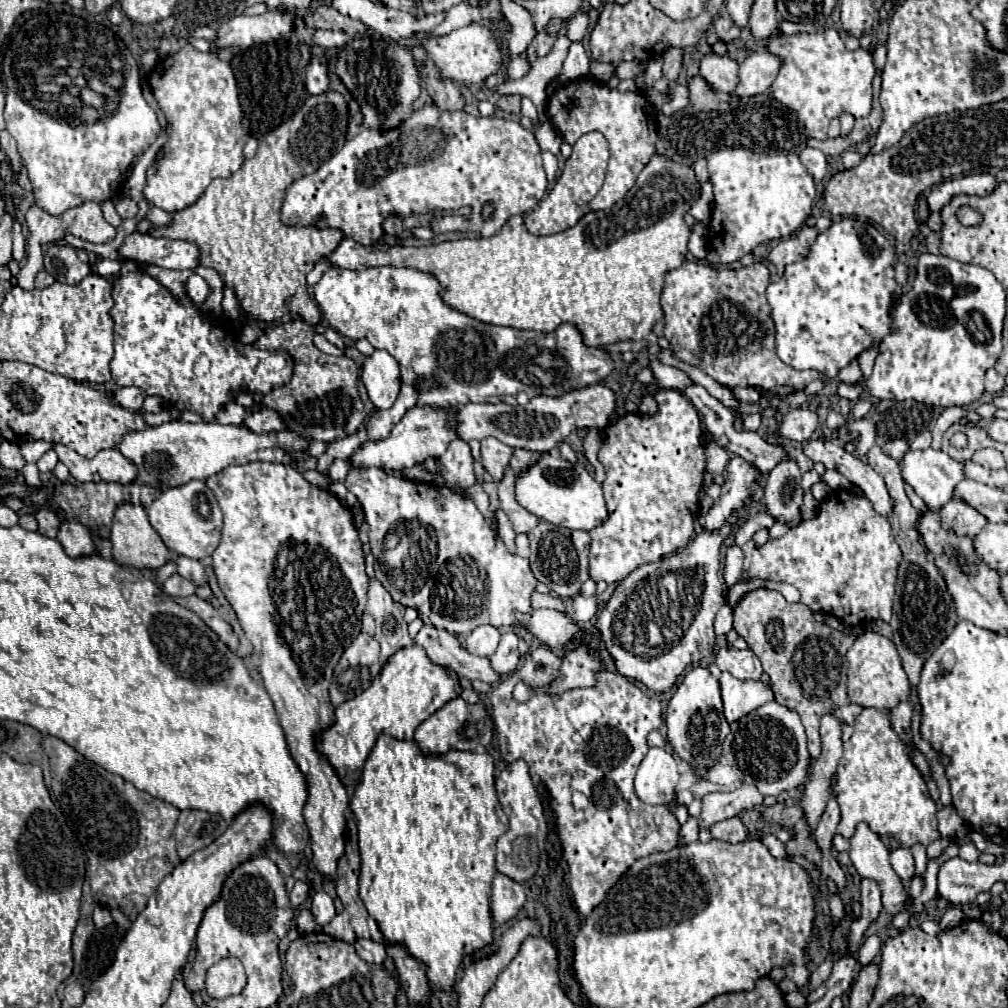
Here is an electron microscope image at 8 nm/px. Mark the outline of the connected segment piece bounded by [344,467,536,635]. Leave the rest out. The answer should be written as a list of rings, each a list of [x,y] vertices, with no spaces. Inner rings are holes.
[[[350,467],[344,485],[356,495],[364,509],[370,527],[370,547],[376,559],[376,579],[386,587],[396,603],[416,609],[424,623],[432,623],[434,627],[442,627],[456,635],[466,635],[482,623],[498,629],[522,627],[516,613],[532,611],[530,597],[536,591],[536,577],[530,571],[528,559],[506,549],[496,529],[486,523],[472,499],[446,485],[420,483],[418,487],[414,481],[388,475],[378,467]]]

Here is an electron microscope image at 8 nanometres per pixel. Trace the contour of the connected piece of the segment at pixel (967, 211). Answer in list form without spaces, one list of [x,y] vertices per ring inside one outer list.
[[[960,207],[958,209],[958,221],[966,227],[976,227],[978,223],[982,223],[982,215],[978,211],[974,211],[972,207]]]

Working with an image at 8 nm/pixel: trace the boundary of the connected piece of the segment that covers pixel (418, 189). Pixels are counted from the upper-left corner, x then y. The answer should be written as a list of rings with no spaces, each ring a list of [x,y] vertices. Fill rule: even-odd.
[[[426,105],[422,111],[414,111],[412,117],[400,125],[400,129],[394,129],[394,133],[380,133],[380,131],[364,129],[354,139],[346,141],[346,145],[334,157],[330,157],[326,163],[322,163],[322,167],[316,169],[312,175],[304,175],[302,179],[296,179],[286,189],[282,209],[280,209],[280,219],[282,219],[284,225],[304,225],[304,227],[312,225],[312,227],[320,227],[320,229],[326,229],[326,227],[340,229],[346,237],[352,237],[354,241],[368,247],[368,245],[374,245],[384,235],[382,223],[384,223],[384,219],[388,219],[392,215],[408,217],[408,215],[414,215],[414,213],[440,213],[440,211],[454,211],[454,209],[460,209],[460,207],[471,207],[471,214],[466,219],[472,219],[472,231],[466,232],[477,232],[482,237],[492,237],[500,231],[500,227],[506,223],[506,219],[510,215],[522,215],[522,213],[534,209],[544,193],[546,193],[546,173],[544,173],[544,167],[542,167],[542,159],[540,159],[540,147],[534,139],[534,133],[524,129],[516,119],[474,117],[474,115],[466,115],[466,111],[448,113],[448,111],[440,111],[436,105]],[[490,201],[494,203],[494,213],[492,213],[490,219],[482,219],[482,207],[484,207],[484,203],[490,203]]]

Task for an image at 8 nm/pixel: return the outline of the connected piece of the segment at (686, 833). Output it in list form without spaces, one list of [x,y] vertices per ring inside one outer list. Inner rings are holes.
[[[688,817],[688,821],[680,829],[680,845],[694,843],[696,839],[698,839],[698,819],[696,817]]]

